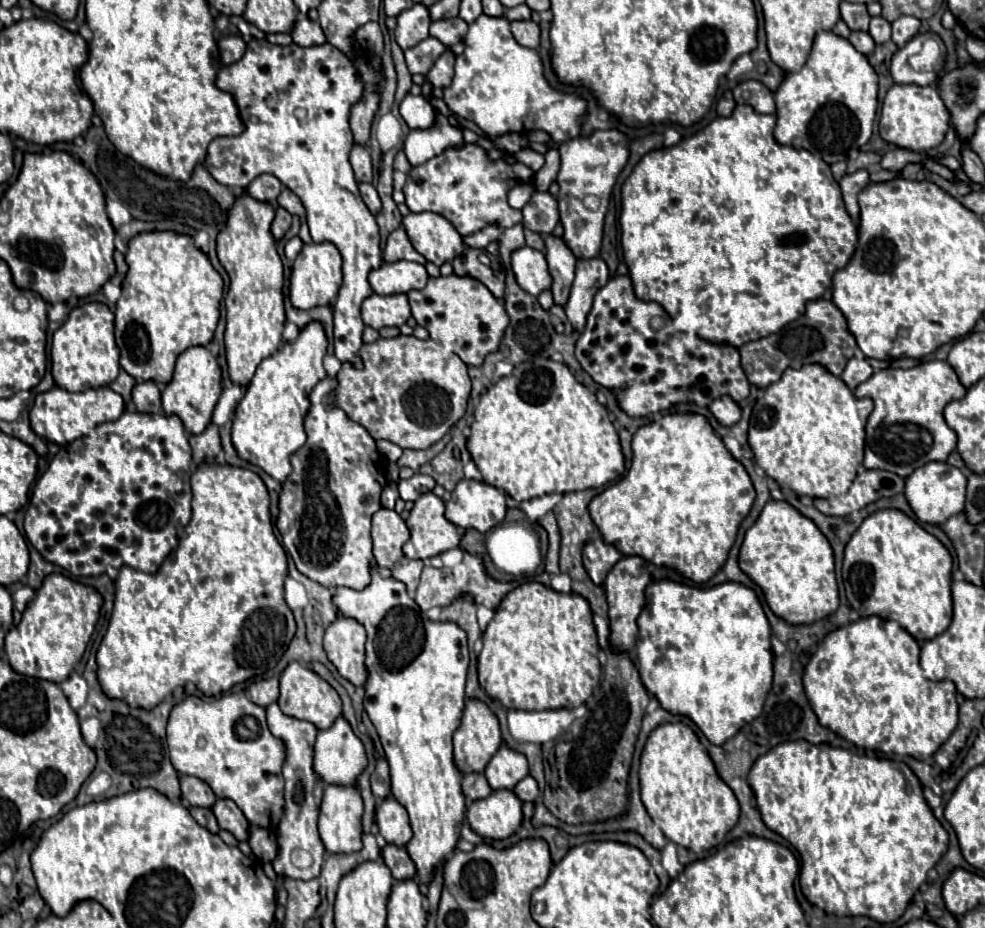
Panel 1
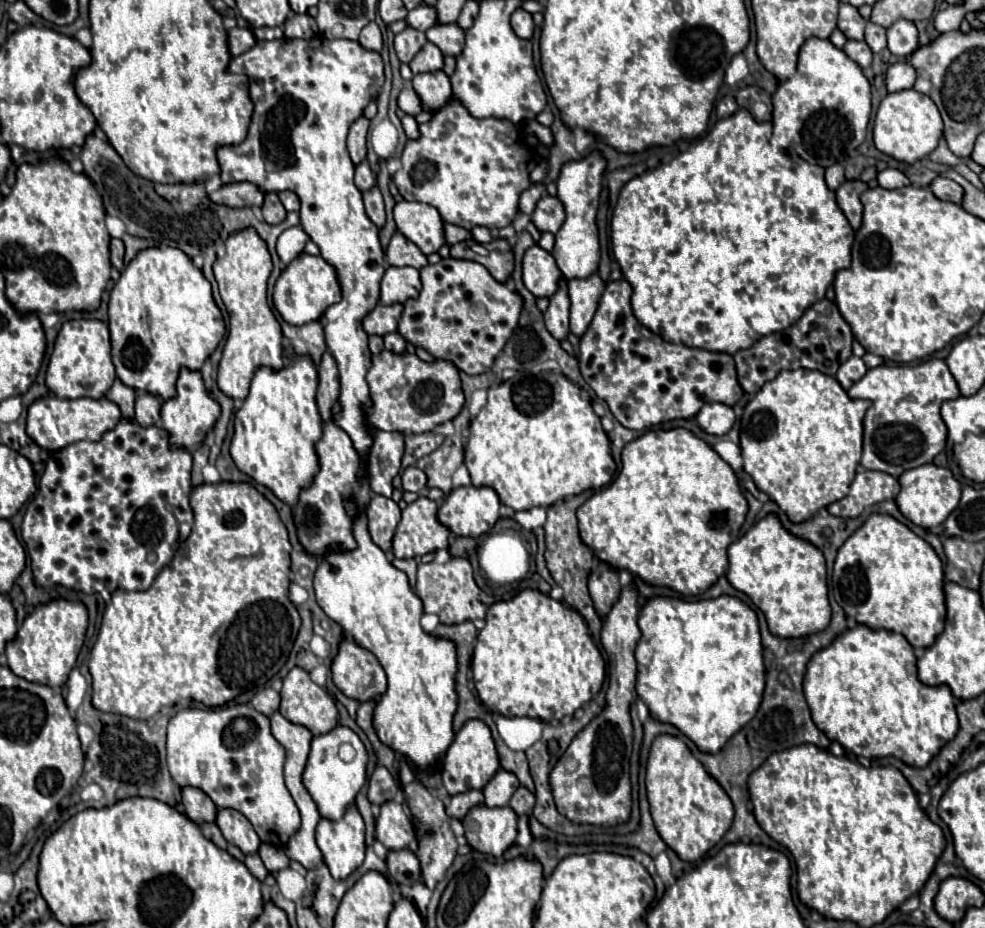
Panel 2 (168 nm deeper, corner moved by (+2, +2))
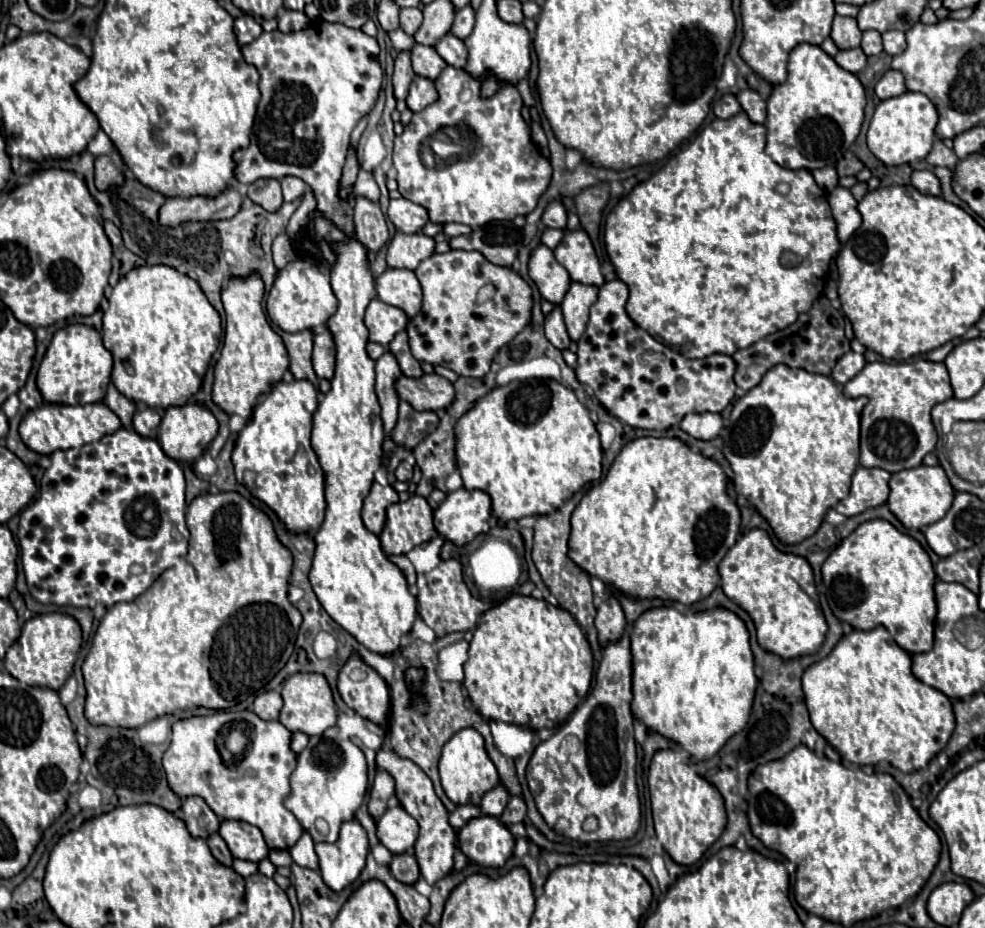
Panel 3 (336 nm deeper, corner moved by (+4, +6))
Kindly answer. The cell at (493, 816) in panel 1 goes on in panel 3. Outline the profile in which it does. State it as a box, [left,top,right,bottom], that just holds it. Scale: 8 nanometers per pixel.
[457,815,515,867]

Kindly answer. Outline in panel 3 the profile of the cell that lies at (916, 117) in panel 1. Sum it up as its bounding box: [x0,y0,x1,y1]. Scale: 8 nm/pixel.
[867,91,937,165]

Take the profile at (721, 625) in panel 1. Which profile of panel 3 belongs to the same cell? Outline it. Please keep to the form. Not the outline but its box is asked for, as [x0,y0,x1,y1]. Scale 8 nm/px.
[631,607,755,759]

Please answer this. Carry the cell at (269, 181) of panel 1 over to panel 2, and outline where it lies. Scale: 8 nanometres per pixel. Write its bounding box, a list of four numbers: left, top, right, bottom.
[209,183,263,209]

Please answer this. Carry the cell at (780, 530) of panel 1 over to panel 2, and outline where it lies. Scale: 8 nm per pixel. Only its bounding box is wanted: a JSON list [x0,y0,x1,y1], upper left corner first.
[729,515,831,639]

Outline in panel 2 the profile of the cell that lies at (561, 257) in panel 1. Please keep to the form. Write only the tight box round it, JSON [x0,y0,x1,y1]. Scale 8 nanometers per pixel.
[545,283,569,341]

